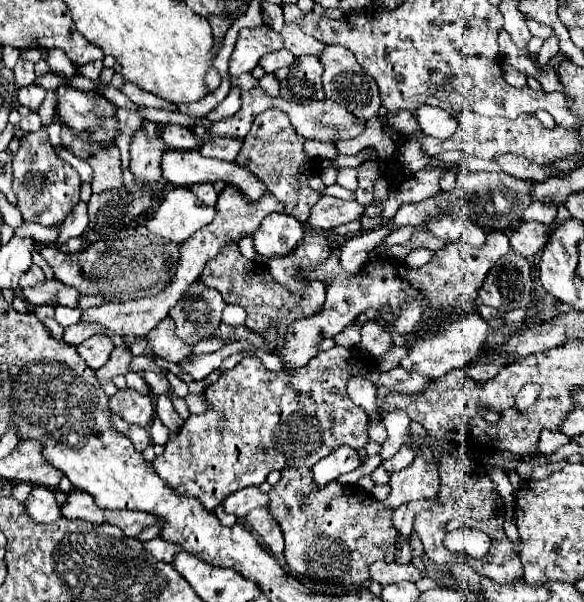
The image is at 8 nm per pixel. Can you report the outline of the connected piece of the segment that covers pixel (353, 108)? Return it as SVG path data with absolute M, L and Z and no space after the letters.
M326 46L324 52L318 56L318 60L324 66L322 84L324 84L326 98L334 100L340 106L346 106L346 110L350 110L356 118L370 120L372 116L376 116L376 112L380 108L380 96L378 96L376 80L364 72L364 68L356 62L356 58L354 58L354 54L350 54L350 50L342 48L342 46Z

